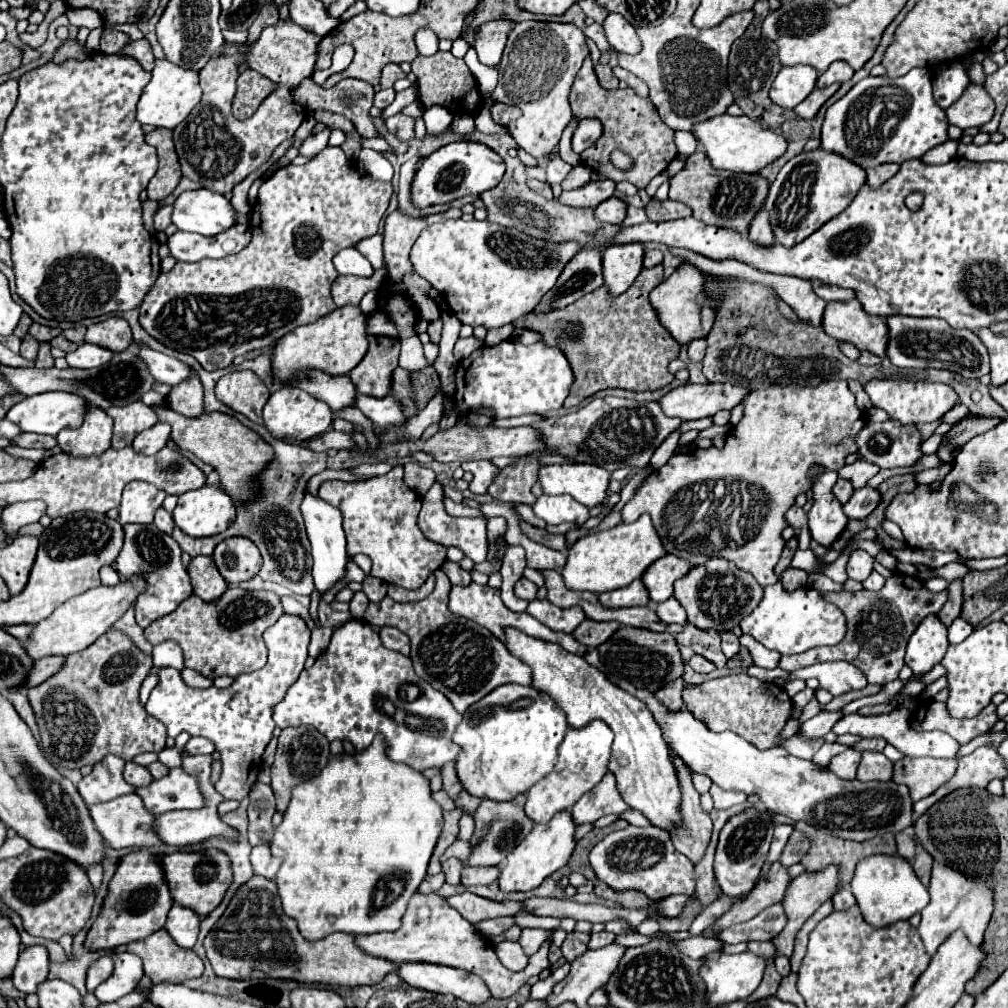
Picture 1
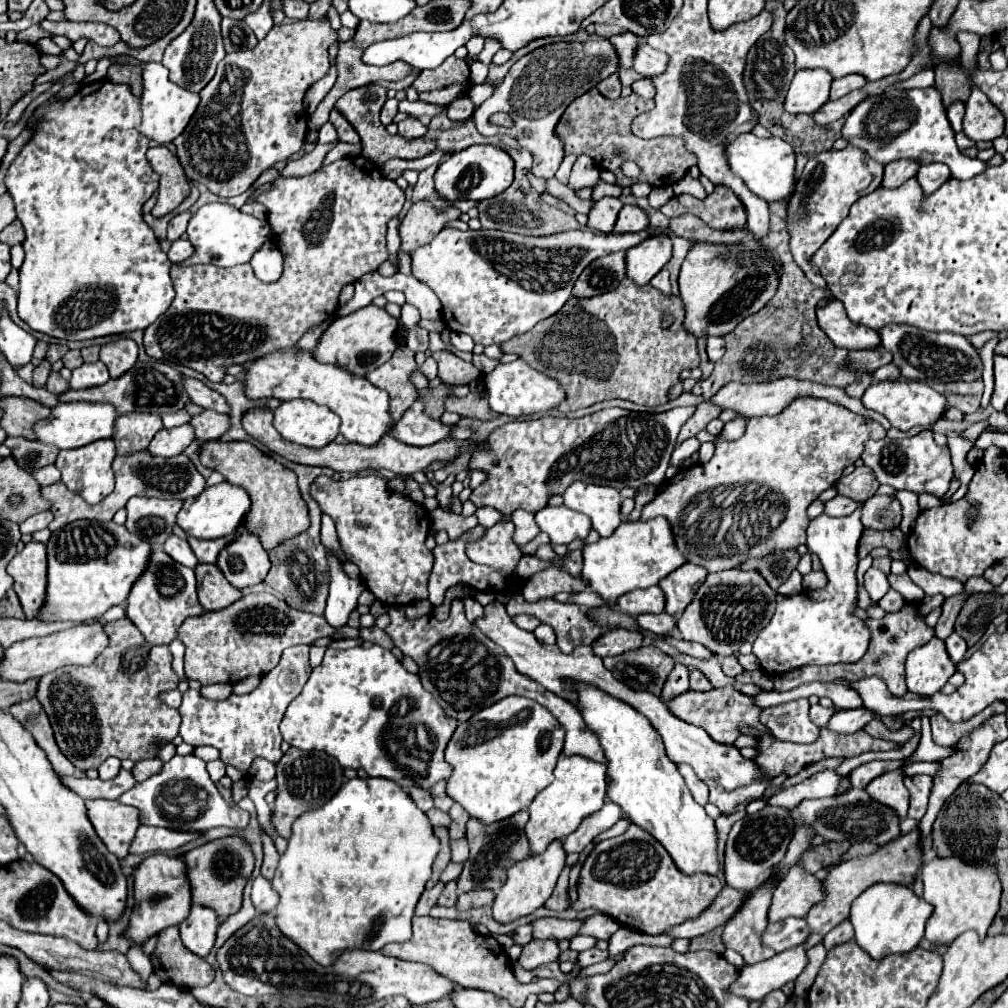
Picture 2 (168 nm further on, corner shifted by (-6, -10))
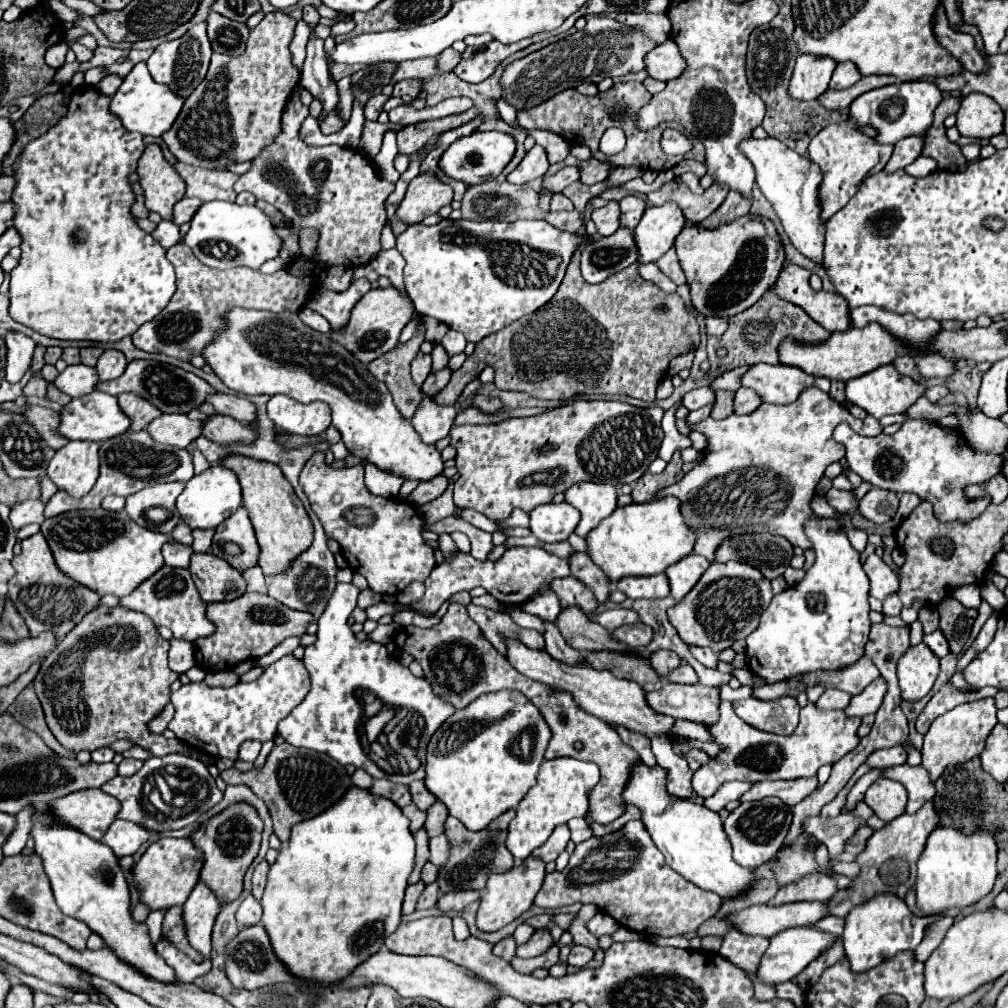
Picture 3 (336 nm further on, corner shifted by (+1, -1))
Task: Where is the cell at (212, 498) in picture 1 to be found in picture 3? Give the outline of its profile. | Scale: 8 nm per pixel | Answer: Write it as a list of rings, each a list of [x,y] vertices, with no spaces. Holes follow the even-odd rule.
[[[212,466],[206,472],[196,474],[194,478],[188,480],[184,492],[178,496],[176,508],[180,512],[182,522],[188,524],[190,528],[216,528],[232,512],[236,512],[240,504],[242,504],[242,494],[236,474],[224,466]]]

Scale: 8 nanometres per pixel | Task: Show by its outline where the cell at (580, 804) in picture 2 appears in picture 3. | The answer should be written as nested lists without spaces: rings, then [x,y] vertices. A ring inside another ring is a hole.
[[[554,758],[540,766],[538,782],[528,790],[516,808],[516,818],[510,822],[510,834],[506,840],[508,850],[516,860],[524,860],[536,848],[540,848],[558,824],[566,824],[570,818],[588,814],[590,790],[598,782],[598,768],[592,762],[576,758]]]

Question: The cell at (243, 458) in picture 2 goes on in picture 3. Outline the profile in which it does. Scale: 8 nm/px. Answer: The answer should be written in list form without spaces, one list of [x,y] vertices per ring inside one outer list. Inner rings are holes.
[[[228,454],[220,460],[222,466],[238,474],[242,486],[244,508],[250,514],[252,526],[256,530],[256,538],[260,544],[260,560],[258,566],[264,574],[278,574],[288,568],[288,562],[296,558],[296,554],[304,552],[312,544],[312,522],[294,494],[294,488],[280,472],[280,466],[264,460],[256,460],[242,454]]]

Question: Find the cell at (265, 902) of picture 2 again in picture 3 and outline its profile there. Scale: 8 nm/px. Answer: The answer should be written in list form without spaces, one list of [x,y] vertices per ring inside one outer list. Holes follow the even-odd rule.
[[[248,894],[244,898],[244,902],[240,904],[240,908],[238,908],[238,914],[236,914],[238,928],[260,924],[260,918],[262,918],[262,904],[256,902],[254,894]]]

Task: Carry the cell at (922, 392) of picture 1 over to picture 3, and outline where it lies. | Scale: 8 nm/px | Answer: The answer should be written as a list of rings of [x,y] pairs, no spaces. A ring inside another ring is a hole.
[[[892,364],[880,366],[880,368],[872,370],[872,372],[864,374],[864,376],[858,376],[858,378],[846,382],[846,398],[852,404],[864,408],[868,414],[872,414],[878,420],[882,416],[888,416],[888,414],[902,414],[902,412],[906,412],[920,396],[924,396],[924,390],[926,388],[922,384],[914,382],[908,376],[898,374]]]

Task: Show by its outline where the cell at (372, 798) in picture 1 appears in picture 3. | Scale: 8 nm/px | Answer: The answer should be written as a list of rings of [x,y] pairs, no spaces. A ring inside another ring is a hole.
[[[350,786],[336,804],[318,816],[294,824],[288,846],[282,848],[270,866],[262,896],[262,924],[272,938],[276,956],[302,980],[328,986],[344,978],[364,958],[376,954],[386,936],[398,928],[414,854],[416,840],[410,832],[410,820],[402,814],[400,806],[358,786]]]

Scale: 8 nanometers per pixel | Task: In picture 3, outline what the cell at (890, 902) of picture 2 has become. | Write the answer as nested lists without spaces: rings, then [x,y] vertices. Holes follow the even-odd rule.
[[[880,892],[872,900],[854,906],[846,916],[844,934],[842,934],[846,958],[850,960],[852,970],[864,972],[892,958],[896,952],[914,950],[922,942],[924,928],[928,926],[928,922],[930,922],[928,918],[914,916],[906,906],[906,902],[892,892]]]

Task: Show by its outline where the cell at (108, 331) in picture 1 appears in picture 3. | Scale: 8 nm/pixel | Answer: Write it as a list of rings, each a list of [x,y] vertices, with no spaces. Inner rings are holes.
[[[108,348],[104,350],[104,354],[98,358],[98,364],[96,364],[96,370],[100,374],[100,380],[114,380],[118,378],[124,368],[126,368],[126,358],[120,350],[114,350],[114,348]]]

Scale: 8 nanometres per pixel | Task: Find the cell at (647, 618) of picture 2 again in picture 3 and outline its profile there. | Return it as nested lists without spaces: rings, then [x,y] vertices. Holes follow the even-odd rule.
[[[612,608],[612,610],[606,610],[602,614],[594,614],[596,622],[600,622],[608,632],[620,628],[620,626],[626,626],[626,624],[634,624],[634,622],[640,622],[640,616],[634,612],[634,610],[628,610],[628,608]]]

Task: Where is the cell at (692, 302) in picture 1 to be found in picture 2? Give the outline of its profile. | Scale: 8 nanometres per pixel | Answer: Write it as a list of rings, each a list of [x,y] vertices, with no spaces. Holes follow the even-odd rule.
[[[741,241],[733,244],[695,243],[679,273],[679,291],[685,303],[685,329],[695,337],[707,337],[707,313],[709,313],[709,337],[711,335],[727,335],[731,333],[743,319],[761,311],[765,307],[777,287],[779,273],[772,264],[771,253],[761,241]],[[753,251],[759,258],[750,267],[740,267],[736,263],[738,253]]]

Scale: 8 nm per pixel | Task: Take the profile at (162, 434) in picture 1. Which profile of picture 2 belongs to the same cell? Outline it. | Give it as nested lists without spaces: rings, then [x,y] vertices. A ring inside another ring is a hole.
[[[181,425],[173,429],[161,429],[149,443],[149,451],[161,457],[173,457],[183,453],[195,441],[195,429],[191,425]]]

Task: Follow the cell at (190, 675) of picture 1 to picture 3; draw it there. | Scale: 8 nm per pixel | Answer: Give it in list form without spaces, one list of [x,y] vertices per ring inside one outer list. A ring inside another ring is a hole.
[[[224,670],[224,672],[210,672],[206,674],[204,682],[208,686],[232,686],[232,684],[238,684],[238,674],[234,674],[232,670]]]

